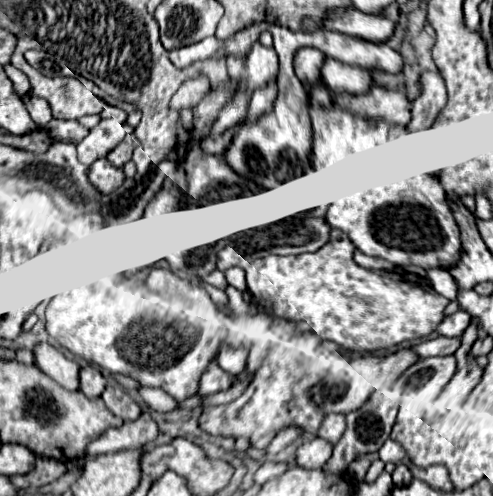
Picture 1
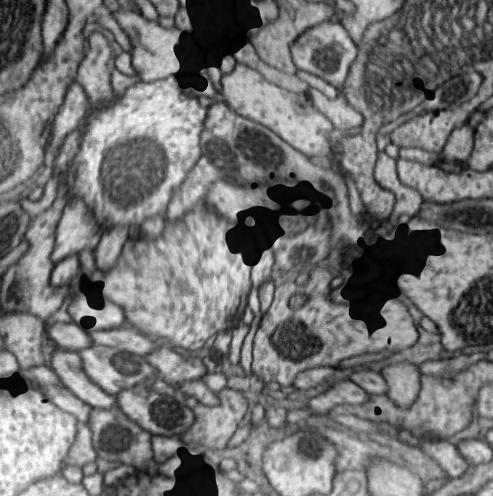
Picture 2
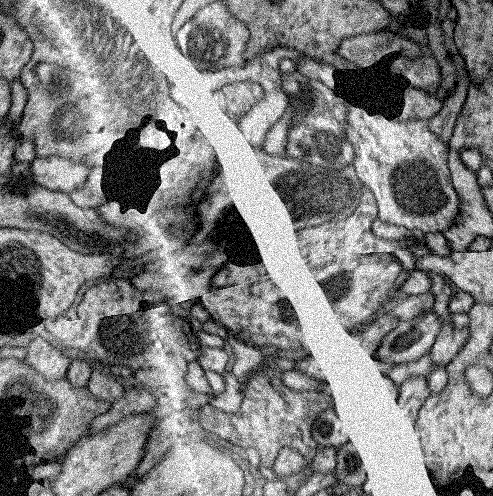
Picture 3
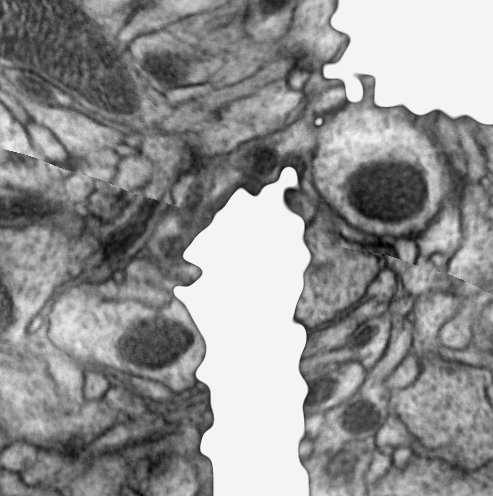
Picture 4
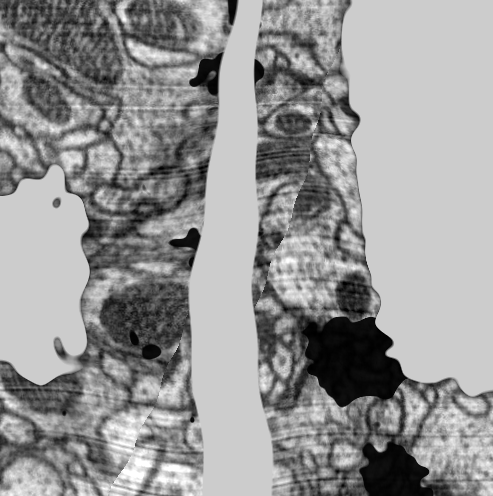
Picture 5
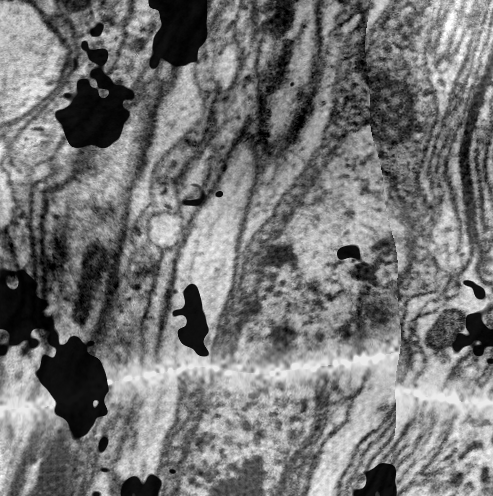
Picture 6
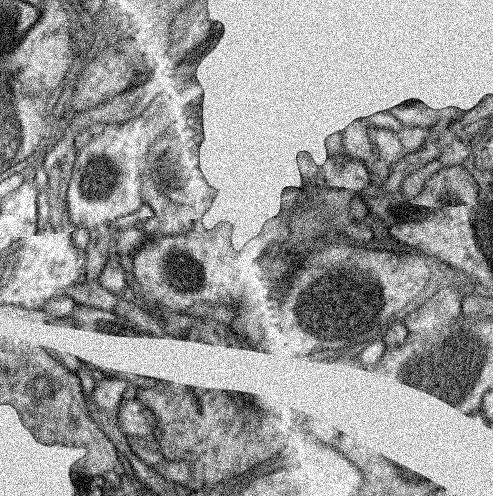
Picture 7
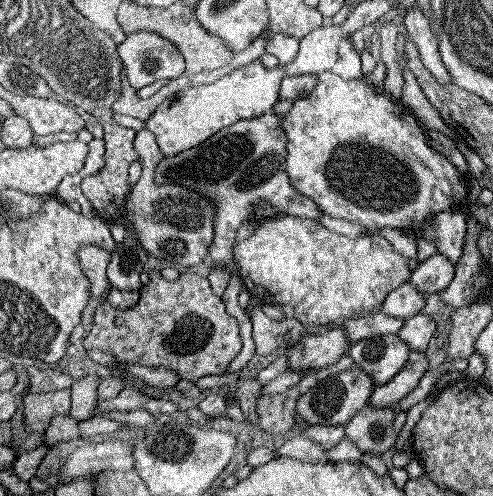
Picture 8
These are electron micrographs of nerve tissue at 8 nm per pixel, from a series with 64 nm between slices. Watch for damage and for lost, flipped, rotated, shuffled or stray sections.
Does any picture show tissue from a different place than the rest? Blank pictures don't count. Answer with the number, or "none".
6

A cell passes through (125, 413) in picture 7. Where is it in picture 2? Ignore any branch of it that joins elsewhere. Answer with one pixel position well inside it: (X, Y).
(158, 413)

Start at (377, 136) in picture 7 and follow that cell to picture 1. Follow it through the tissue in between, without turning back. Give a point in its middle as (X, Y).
(67, 130)

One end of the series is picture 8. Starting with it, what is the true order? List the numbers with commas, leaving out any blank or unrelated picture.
8, 2, 4, 1, 3, 5, 7

